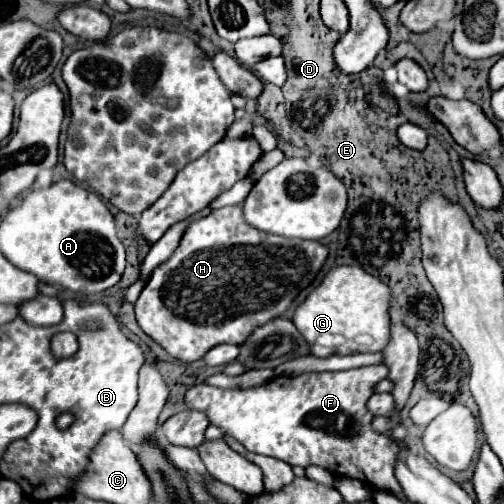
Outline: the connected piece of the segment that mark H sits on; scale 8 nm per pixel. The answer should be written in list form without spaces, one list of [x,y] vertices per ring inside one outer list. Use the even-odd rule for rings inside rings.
[[[241,206],[213,210],[209,216],[193,222],[181,238],[173,256],[159,264],[135,302],[135,316],[141,330],[151,336],[173,358],[195,362],[217,344],[241,344],[261,324],[281,316],[293,298],[311,284],[327,258],[327,248],[313,240],[291,240],[265,234],[243,220]]]

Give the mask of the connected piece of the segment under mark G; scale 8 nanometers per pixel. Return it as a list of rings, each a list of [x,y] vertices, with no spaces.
[[[333,266],[295,310],[293,324],[311,344],[311,356],[317,358],[381,352],[389,342],[389,308],[389,288],[379,278],[357,266]]]

